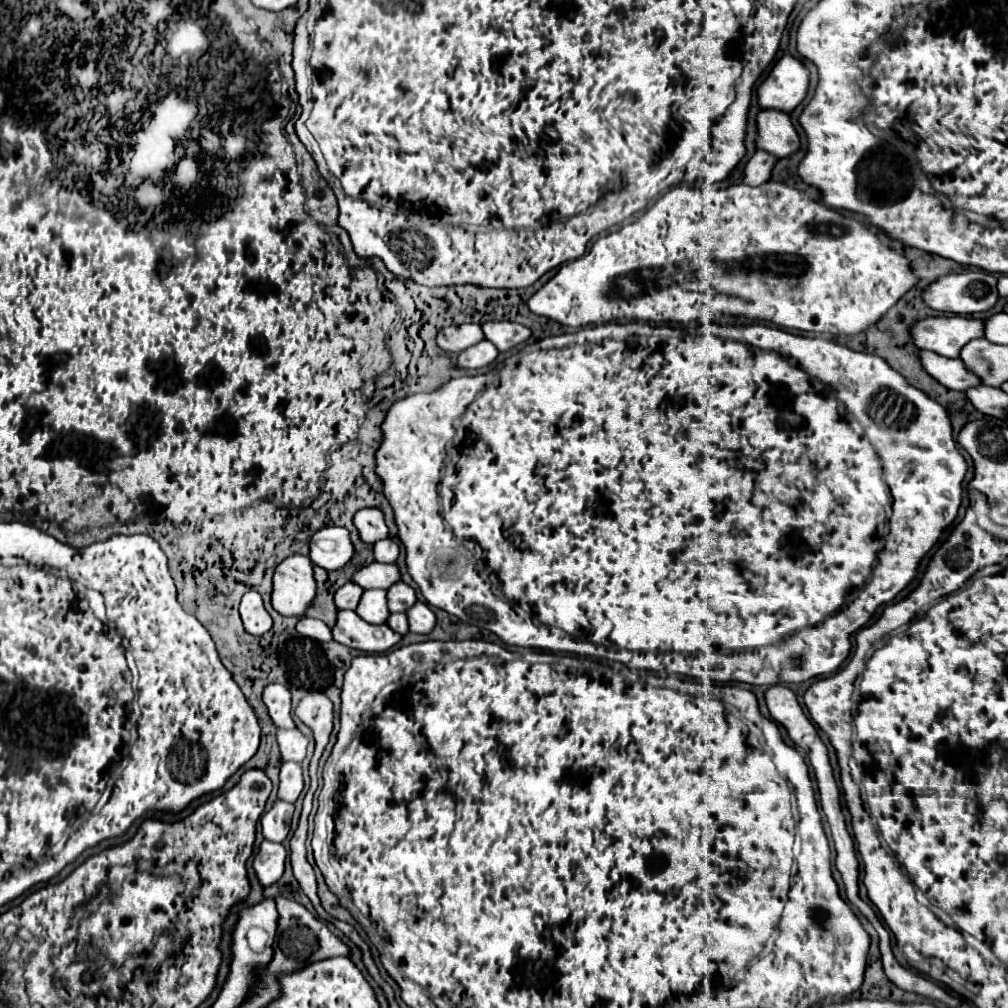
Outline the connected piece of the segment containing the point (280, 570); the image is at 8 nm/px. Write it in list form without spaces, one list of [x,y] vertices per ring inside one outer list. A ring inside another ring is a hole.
[[[290,555],[276,565],[270,603],[280,615],[302,615],[314,595],[316,583],[312,577],[312,563],[306,555]]]

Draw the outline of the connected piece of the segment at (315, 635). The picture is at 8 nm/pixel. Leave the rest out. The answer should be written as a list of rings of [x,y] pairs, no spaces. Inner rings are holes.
[[[300,617],[296,623],[296,631],[302,637],[310,637],[316,641],[330,641],[332,631],[320,621],[320,619],[310,619],[310,617]]]

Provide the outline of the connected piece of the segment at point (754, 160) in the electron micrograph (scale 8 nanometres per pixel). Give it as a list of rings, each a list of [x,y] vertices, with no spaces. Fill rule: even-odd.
[[[756,151],[748,163],[744,165],[744,183],[750,187],[758,187],[770,179],[770,171],[776,159],[764,151]]]

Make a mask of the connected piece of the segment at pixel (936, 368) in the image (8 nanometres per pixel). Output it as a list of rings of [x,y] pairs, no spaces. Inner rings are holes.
[[[918,351],[918,357],[922,359],[922,369],[928,371],[930,377],[938,379],[938,383],[942,383],[946,389],[966,391],[980,385],[978,377],[970,373],[960,359],[948,359],[932,351]]]

